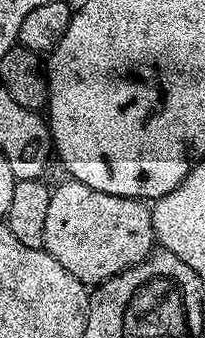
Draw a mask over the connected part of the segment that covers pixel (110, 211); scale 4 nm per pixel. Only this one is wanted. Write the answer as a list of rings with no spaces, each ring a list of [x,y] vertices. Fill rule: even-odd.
[[[65,180],[51,189],[48,200],[48,217],[44,219],[43,247],[76,280],[85,282],[87,287],[93,288],[100,282],[106,282],[112,276],[124,272],[129,266],[142,262],[155,249],[154,225],[150,215],[151,207],[145,201],[137,198],[121,198],[112,196],[108,192],[100,192],[96,188],[88,188],[88,184],[80,184],[73,180]]]

